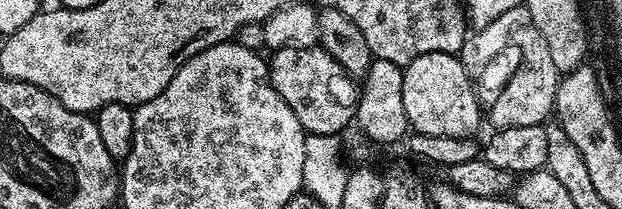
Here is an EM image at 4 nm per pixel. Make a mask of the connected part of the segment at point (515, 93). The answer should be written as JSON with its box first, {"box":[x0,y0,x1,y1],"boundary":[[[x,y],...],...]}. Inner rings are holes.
{"box":[490,26,560,129],"boundary":[[[526,26],[526,29],[520,32],[516,36],[518,65],[515,66],[514,73],[507,78],[506,85],[499,90],[498,97],[490,108],[490,120],[495,129],[542,124],[547,119],[545,116],[554,112],[560,73],[552,63],[551,51],[548,50],[543,35],[533,26]]]}

